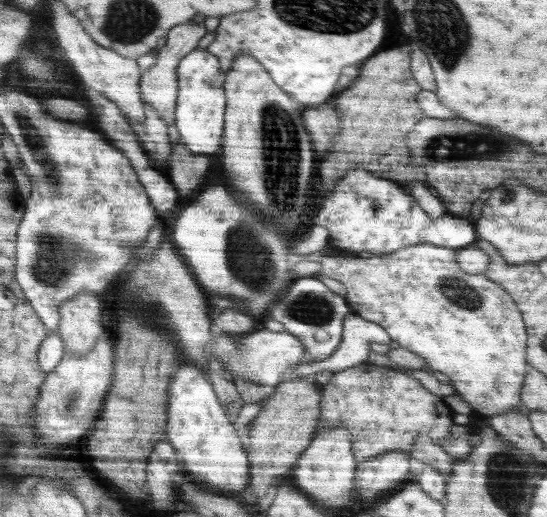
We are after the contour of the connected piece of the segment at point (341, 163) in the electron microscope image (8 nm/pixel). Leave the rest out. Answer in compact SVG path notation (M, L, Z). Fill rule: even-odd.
M393 47L391 51L383 51L377 53L377 57L369 58L353 85L340 93L341 101L337 101L335 109L343 113L341 121L345 121L345 133L341 133L337 145L333 146L333 153L329 153L319 167L324 191L333 191L335 183L355 169L363 169L404 188L407 183L424 183L428 180L424 170L413 165L413 157L405 143L405 135L413 131L415 123L425 117L417 105L417 93L421 87L411 69L412 58L407 48Z

